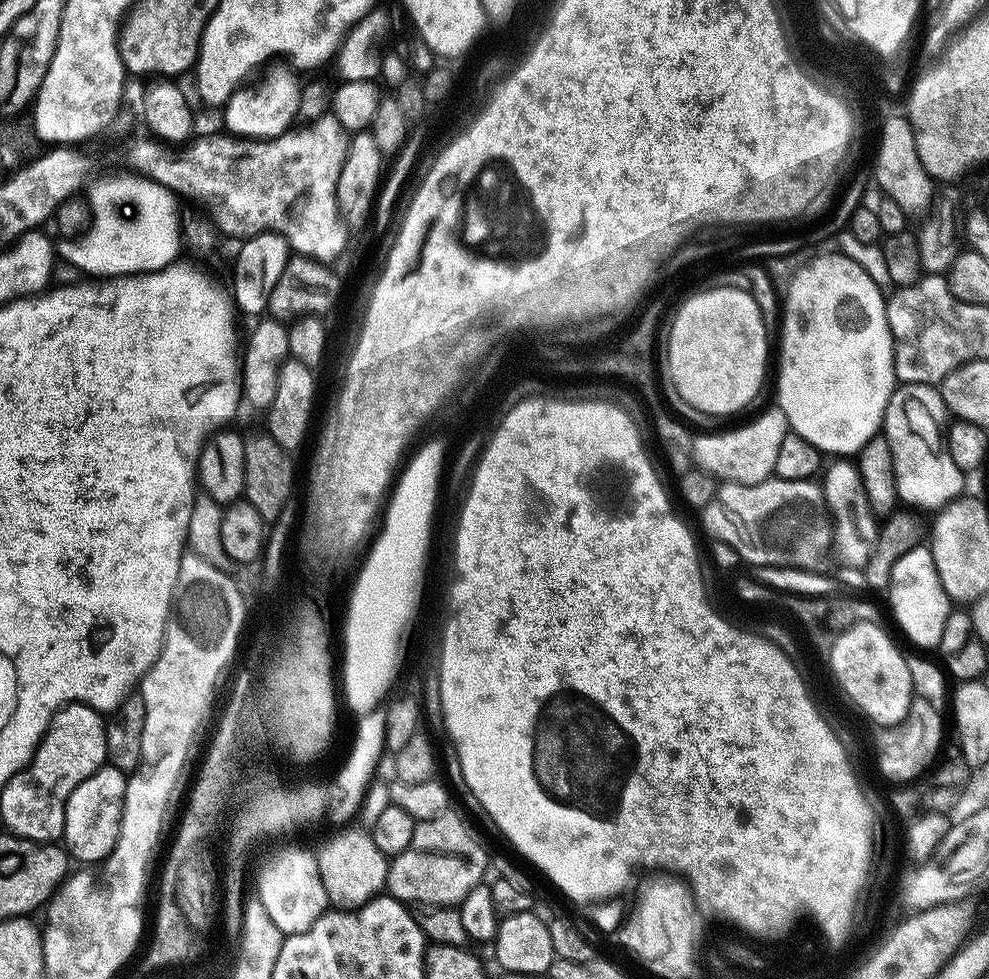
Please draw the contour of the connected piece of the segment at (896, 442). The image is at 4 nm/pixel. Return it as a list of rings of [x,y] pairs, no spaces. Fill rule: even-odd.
[[[897,383],[890,394],[882,435],[887,438],[890,454],[894,458],[896,494],[903,503],[904,500],[908,503],[905,505],[939,510],[965,491],[965,473],[954,466],[942,424],[940,428],[939,422],[932,417],[932,412],[944,411],[944,400],[940,397],[939,387],[931,384]]]

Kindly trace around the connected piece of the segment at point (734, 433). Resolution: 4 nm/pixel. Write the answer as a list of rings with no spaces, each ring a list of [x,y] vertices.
[[[771,406],[757,420],[732,428],[729,432],[712,432],[691,441],[695,467],[715,476],[717,481],[730,484],[757,484],[775,473],[778,446],[790,431],[786,414],[778,406]]]

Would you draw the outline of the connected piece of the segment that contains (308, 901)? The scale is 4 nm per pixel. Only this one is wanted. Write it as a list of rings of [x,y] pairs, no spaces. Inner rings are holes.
[[[284,848],[264,869],[256,880],[258,898],[270,914],[270,922],[278,926],[285,936],[302,934],[318,922],[322,913],[329,911],[326,886],[322,886],[322,878],[318,870],[315,851],[307,852],[304,848]]]

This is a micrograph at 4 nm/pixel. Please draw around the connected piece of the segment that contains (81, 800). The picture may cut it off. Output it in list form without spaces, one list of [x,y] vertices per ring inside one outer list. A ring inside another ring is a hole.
[[[105,766],[99,768],[94,774],[90,774],[90,778],[86,778],[86,782],[82,782],[82,786],[78,786],[74,790],[74,794],[70,794],[70,798],[66,802],[66,826],[64,827],[62,840],[66,845],[69,857],[73,861],[81,860],[84,863],[81,865],[96,866],[103,862],[114,850],[114,846],[118,842],[118,834],[120,833],[122,806],[124,805],[127,785],[128,776],[126,773],[117,768]]]

